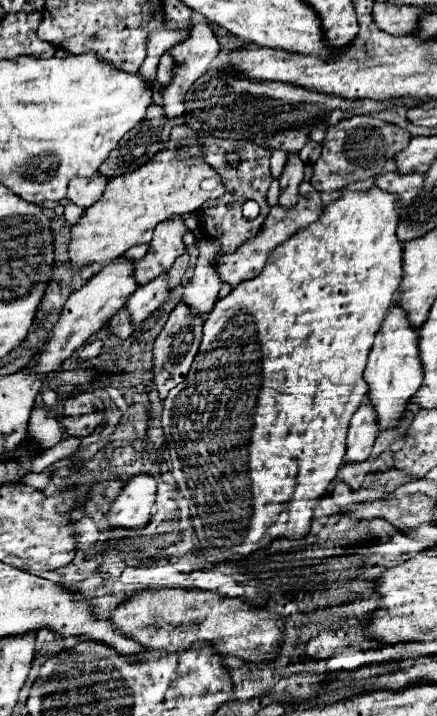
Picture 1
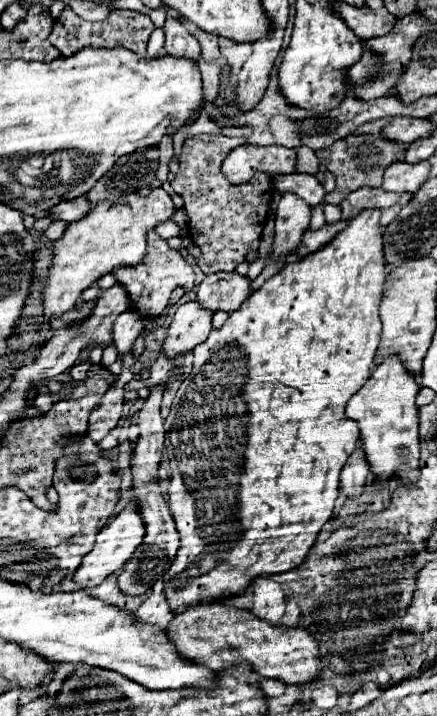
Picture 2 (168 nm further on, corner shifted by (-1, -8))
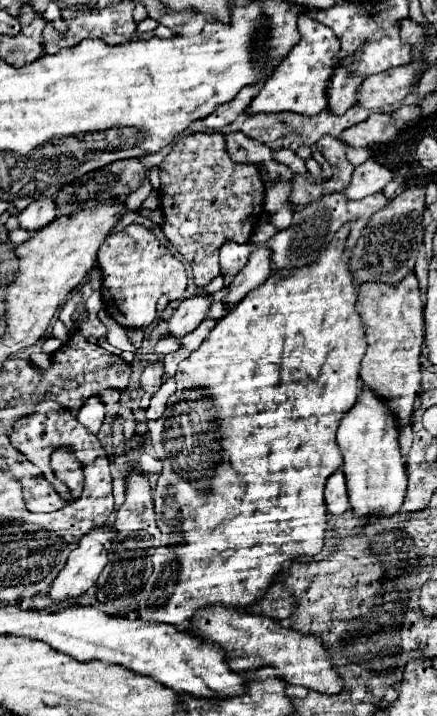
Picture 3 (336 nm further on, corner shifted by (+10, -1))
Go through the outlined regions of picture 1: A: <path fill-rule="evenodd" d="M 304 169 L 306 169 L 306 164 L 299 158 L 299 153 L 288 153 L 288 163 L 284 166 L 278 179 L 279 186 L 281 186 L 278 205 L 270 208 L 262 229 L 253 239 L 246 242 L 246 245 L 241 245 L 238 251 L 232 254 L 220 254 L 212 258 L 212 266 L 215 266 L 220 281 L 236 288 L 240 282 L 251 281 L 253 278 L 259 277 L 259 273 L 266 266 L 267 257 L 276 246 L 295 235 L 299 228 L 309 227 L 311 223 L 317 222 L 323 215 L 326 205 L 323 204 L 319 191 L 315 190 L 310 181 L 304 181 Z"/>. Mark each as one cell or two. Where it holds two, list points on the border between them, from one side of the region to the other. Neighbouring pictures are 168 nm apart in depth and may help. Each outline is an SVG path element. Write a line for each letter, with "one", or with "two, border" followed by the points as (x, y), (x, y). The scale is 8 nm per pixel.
A: two, border (303, 180), (298, 186), (295, 204), (289, 208), (278, 205)

